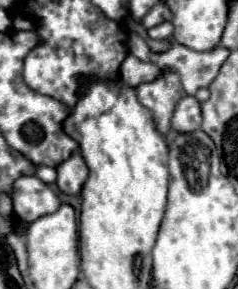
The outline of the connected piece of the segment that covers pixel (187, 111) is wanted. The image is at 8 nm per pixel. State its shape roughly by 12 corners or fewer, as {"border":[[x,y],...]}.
{"border":[[185,95],[175,105],[171,129],[177,133],[201,127],[201,103]]}

